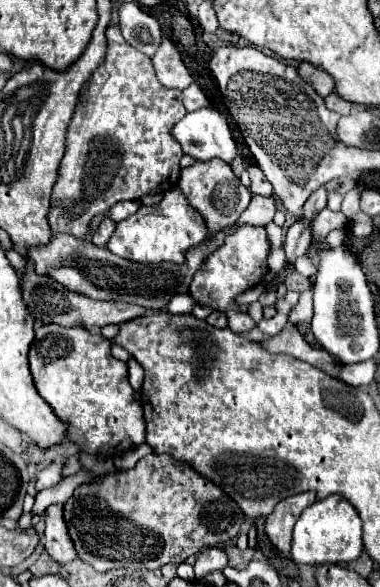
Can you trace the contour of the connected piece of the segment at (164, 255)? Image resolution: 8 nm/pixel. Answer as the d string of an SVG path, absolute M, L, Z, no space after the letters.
M174 187L164 193L164 199L158 205L152 205L152 207L144 205L132 217L116 223L116 231L110 237L106 247L114 255L120 255L138 263L160 263L160 261L182 263L186 249L190 249L190 245L202 243L206 237L208 237L208 225L204 217L190 207L180 187Z

